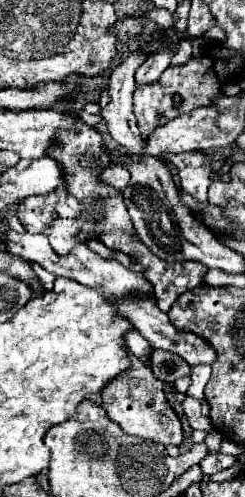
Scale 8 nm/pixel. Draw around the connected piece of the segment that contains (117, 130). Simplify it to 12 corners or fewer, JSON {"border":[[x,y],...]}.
{"border":[[147,50],[129,52],[109,76],[111,102],[101,110],[127,154],[143,144],[131,98]]}

